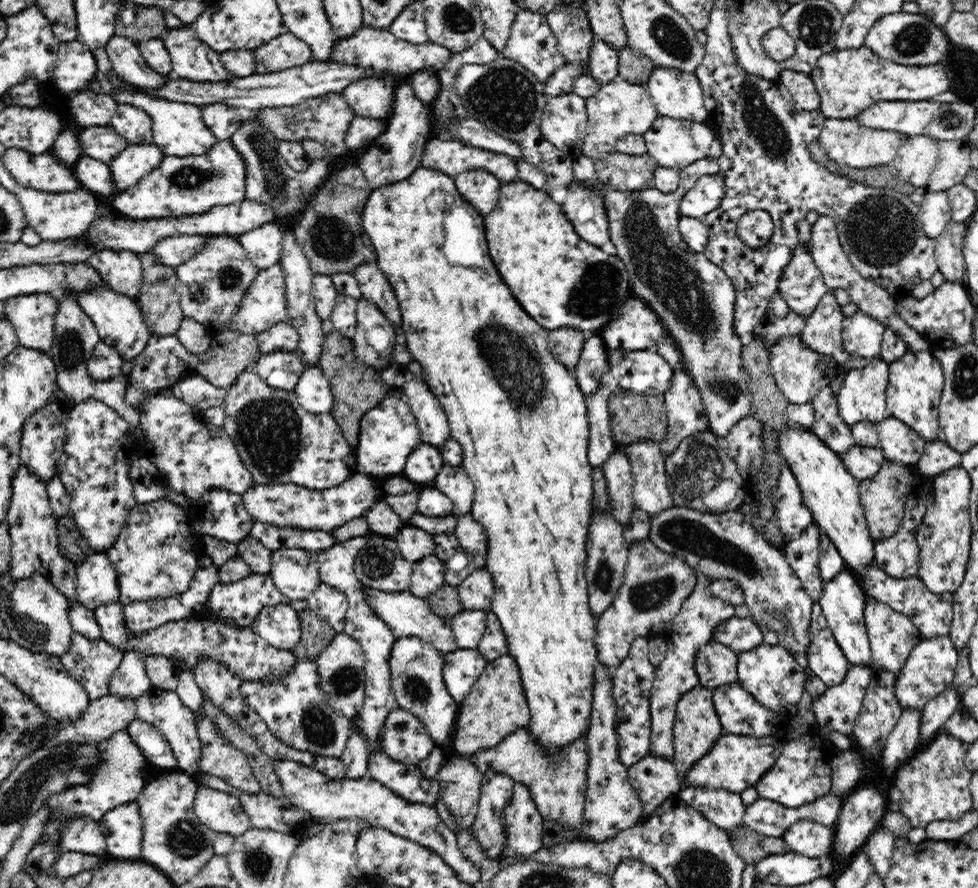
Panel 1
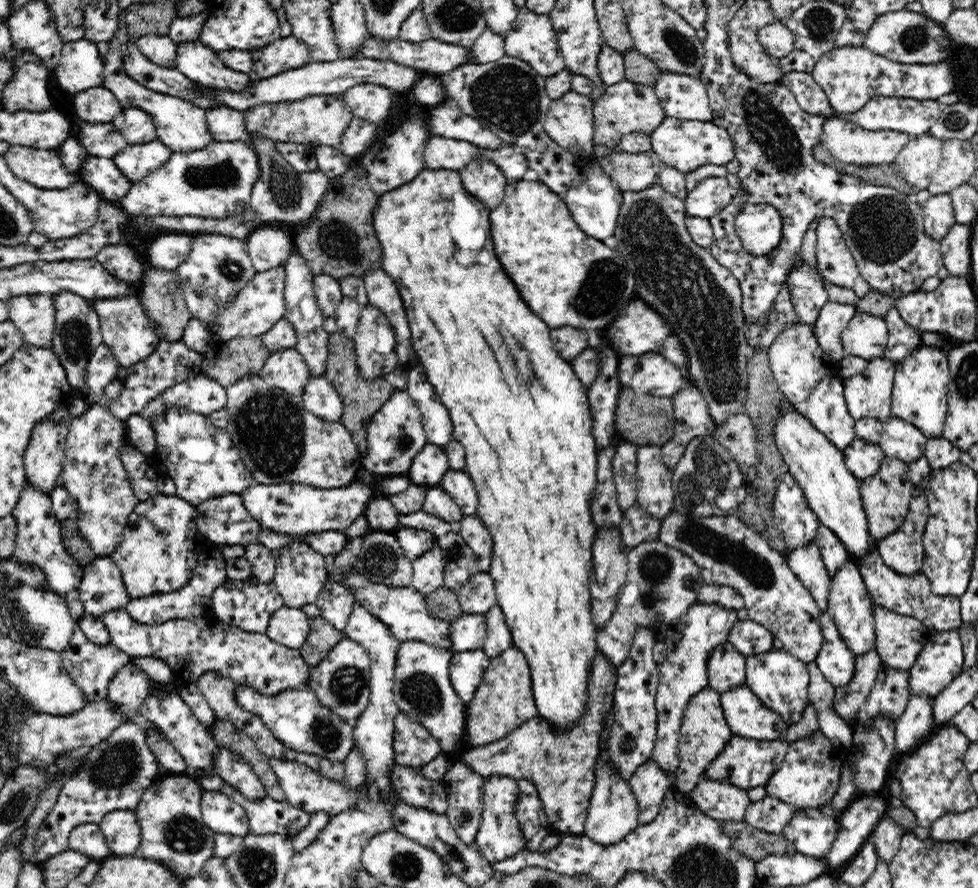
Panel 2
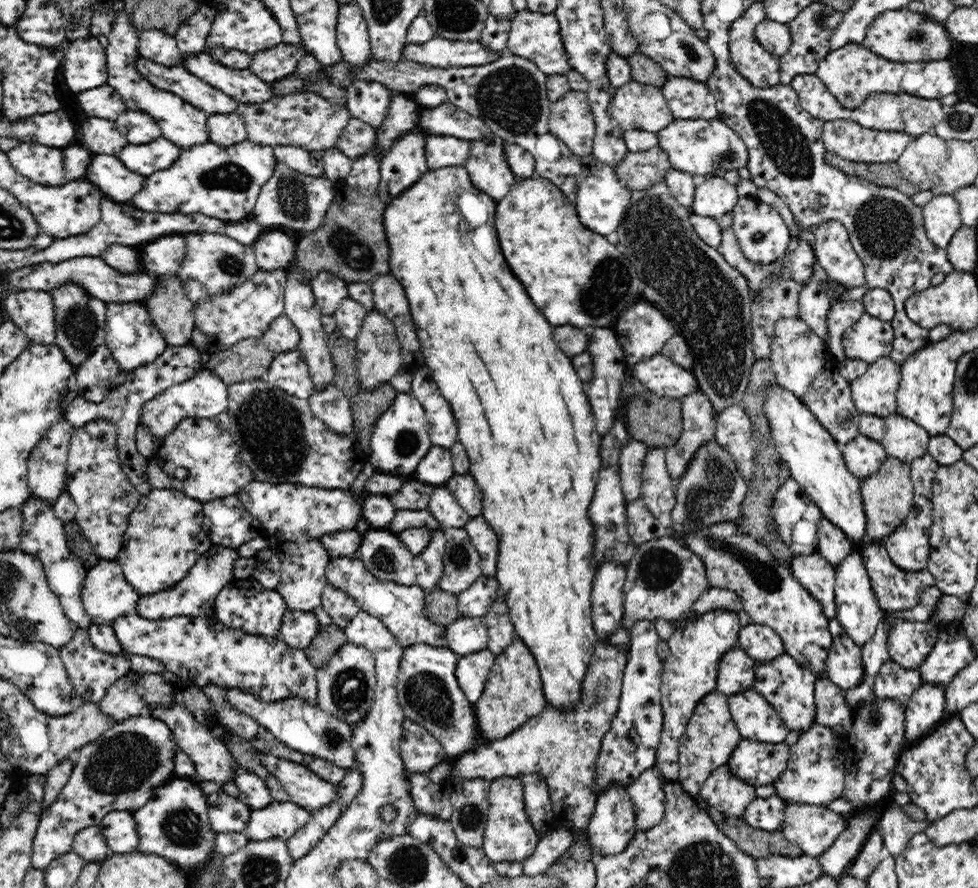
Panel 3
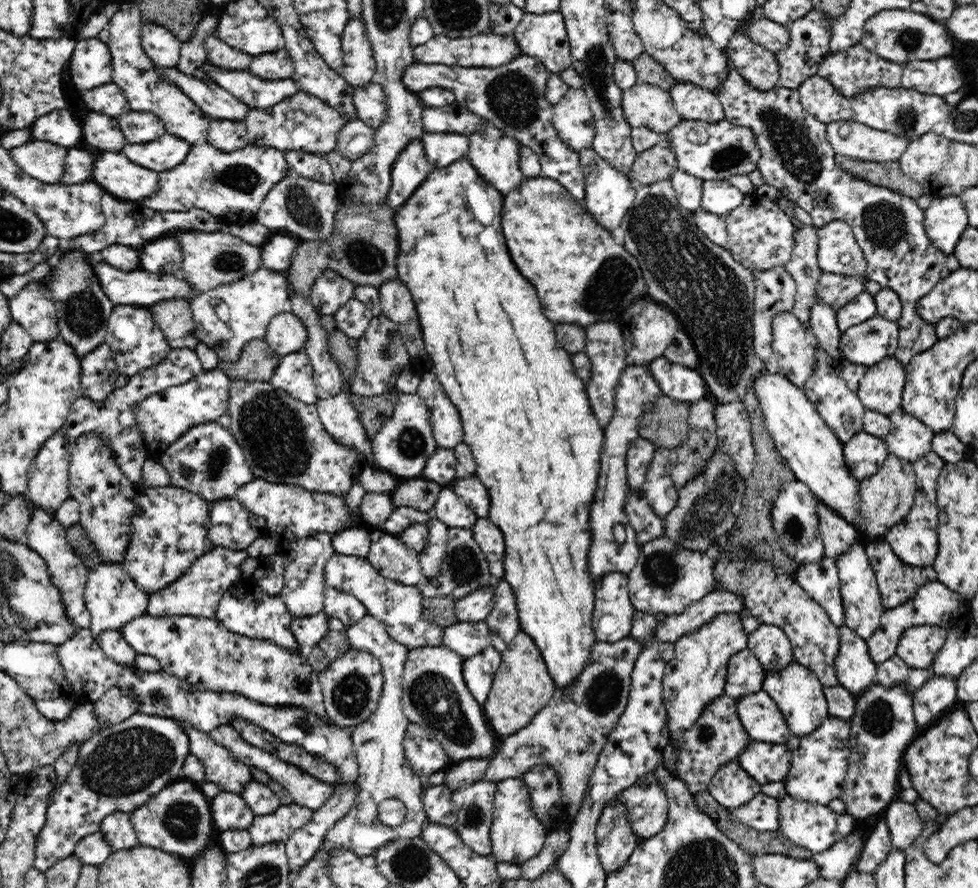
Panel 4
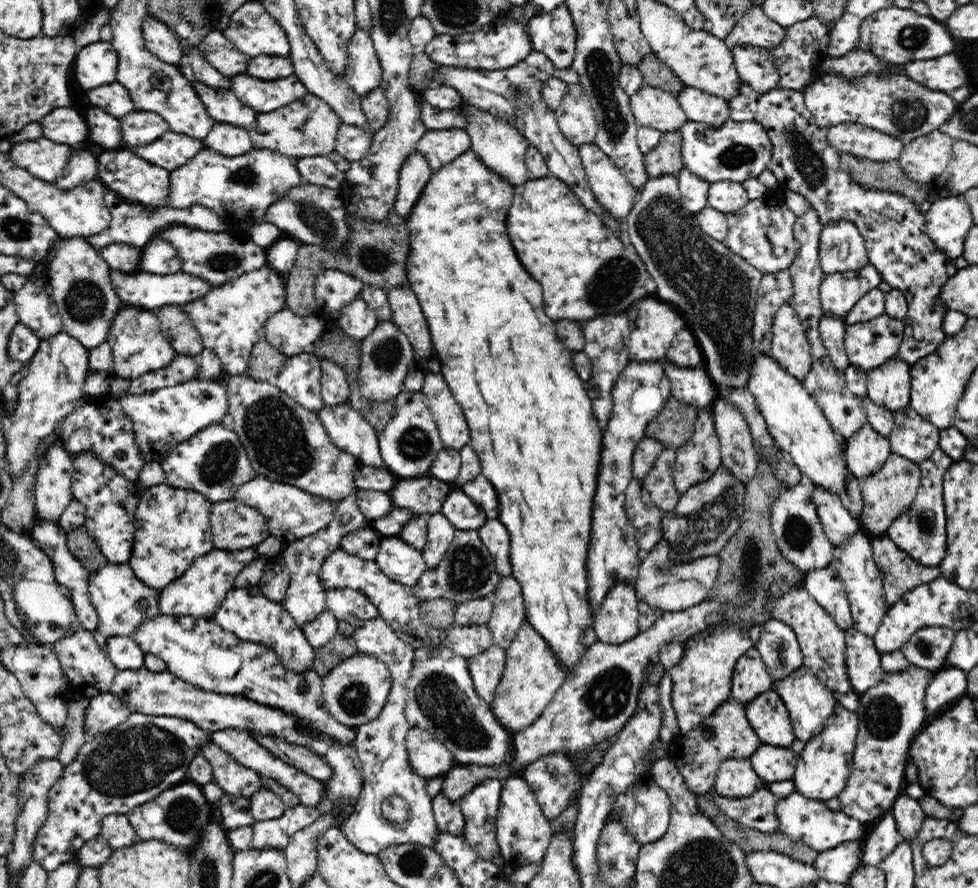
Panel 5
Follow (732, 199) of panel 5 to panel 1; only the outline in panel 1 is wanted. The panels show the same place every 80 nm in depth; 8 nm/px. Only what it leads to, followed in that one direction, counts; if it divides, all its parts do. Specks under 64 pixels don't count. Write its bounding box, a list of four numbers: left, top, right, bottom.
[679,174,725,219]

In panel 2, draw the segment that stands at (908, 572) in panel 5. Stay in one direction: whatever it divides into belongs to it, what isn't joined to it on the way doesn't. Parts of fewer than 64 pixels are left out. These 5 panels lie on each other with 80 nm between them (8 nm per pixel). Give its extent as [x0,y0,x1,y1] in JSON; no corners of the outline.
[858,550,960,634]

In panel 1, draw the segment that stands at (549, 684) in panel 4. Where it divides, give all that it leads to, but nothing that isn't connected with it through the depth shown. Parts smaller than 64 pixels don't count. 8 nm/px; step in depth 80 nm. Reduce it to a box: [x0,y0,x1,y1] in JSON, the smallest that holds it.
[449,653,530,758]

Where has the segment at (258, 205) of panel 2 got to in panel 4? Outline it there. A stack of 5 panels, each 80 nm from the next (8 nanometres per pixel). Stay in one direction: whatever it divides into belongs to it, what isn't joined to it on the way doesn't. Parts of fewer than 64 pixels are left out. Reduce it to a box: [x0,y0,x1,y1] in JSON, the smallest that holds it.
[255,169,340,240]

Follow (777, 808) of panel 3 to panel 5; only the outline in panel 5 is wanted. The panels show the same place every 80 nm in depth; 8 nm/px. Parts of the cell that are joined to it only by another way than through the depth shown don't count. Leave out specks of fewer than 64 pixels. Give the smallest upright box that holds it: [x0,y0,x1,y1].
[714,787,779,833]

